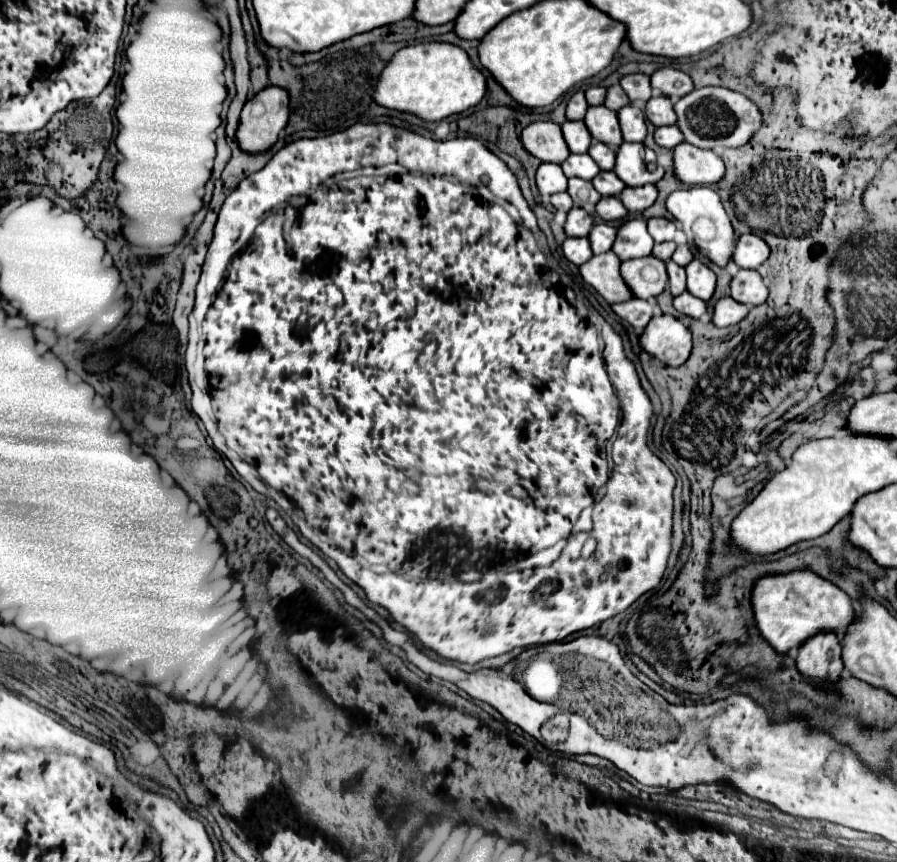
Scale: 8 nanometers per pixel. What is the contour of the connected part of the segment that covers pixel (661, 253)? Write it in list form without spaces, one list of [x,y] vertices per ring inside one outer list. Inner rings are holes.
[[[668,241],[668,243],[656,243],[654,249],[652,249],[652,255],[658,257],[658,259],[662,259],[662,261],[668,261],[668,259],[672,257],[674,249],[676,249],[676,243],[674,243],[674,241]]]

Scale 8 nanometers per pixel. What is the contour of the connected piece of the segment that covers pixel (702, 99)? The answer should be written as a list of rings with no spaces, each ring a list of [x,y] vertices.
[[[702,87],[684,95],[676,105],[676,127],[682,131],[684,141],[700,149],[720,149],[720,147],[742,147],[754,131],[760,127],[762,117],[758,107],[746,99],[742,93],[724,87]]]

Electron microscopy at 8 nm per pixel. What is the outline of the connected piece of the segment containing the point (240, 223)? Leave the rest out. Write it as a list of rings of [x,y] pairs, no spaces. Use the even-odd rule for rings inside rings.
[[[356,123],[350,129],[340,131],[340,133],[332,133],[332,135],[316,137],[316,139],[298,139],[298,141],[286,145],[284,149],[280,149],[268,161],[268,165],[260,173],[252,173],[252,177],[246,177],[228,195],[228,199],[224,201],[224,205],[220,209],[216,227],[214,227],[212,243],[210,243],[210,249],[207,251],[201,276],[196,286],[194,307],[188,317],[189,334],[185,353],[185,367],[193,393],[191,410],[206,425],[213,447],[232,463],[243,481],[252,485],[258,493],[274,499],[280,505],[280,509],[284,509],[292,517],[292,521],[296,523],[300,533],[314,547],[318,547],[326,557],[334,559],[338,563],[340,571],[348,579],[352,579],[358,587],[364,589],[368,601],[388,609],[392,619],[398,625],[402,625],[404,629],[408,629],[412,635],[416,635],[418,641],[426,649],[432,649],[440,657],[450,659],[450,661],[458,661],[458,663],[478,663],[482,659],[502,655],[502,653],[512,651],[516,647],[532,647],[532,645],[546,645],[546,643],[564,641],[568,635],[572,635],[576,631],[598,625],[598,623],[622,613],[640,595],[644,595],[646,591],[654,589],[660,583],[660,579],[664,575],[664,569],[666,569],[668,555],[670,555],[672,489],[676,485],[676,479],[674,479],[672,471],[646,445],[646,433],[648,433],[650,417],[652,417],[652,403],[650,403],[648,395],[644,393],[644,389],[640,387],[640,381],[638,381],[638,375],[636,375],[636,369],[634,369],[632,361],[628,361],[628,357],[624,353],[620,335],[606,323],[606,320],[589,303],[582,302],[580,298],[576,297],[578,293],[575,290],[558,287],[558,285],[550,283],[546,267],[544,267],[548,260],[548,254],[546,236],[539,229],[535,214],[527,201],[524,201],[524,197],[520,193],[520,187],[516,183],[516,177],[494,153],[490,153],[482,145],[480,139],[456,137],[456,139],[448,139],[448,141],[434,141],[434,139],[420,137],[416,133],[410,133],[410,131],[394,129],[394,127],[384,125],[384,123]],[[588,537],[596,539],[596,551],[594,551],[594,555],[584,559],[580,549],[582,549],[582,545]],[[524,557],[530,557],[528,561],[532,565],[544,566],[534,567],[534,569],[526,568],[524,571],[510,570],[505,566],[509,565],[514,559],[524,559]]]

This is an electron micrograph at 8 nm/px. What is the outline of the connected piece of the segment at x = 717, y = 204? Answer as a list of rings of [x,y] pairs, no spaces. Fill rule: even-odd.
[[[688,187],[680,191],[672,191],[666,199],[666,209],[672,213],[674,221],[682,225],[682,231],[686,233],[688,241],[698,247],[698,251],[708,257],[712,263],[726,267],[726,263],[732,259],[732,247],[734,247],[734,229],[730,225],[730,219],[722,207],[720,197],[712,189],[700,189],[700,187]]]

